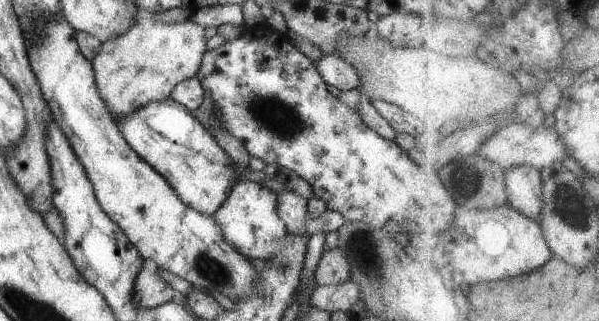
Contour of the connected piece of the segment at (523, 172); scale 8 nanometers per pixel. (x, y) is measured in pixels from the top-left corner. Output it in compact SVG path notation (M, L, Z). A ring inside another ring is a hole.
M532 165L506 168L510 204L528 217L542 221L544 211L543 171Z

